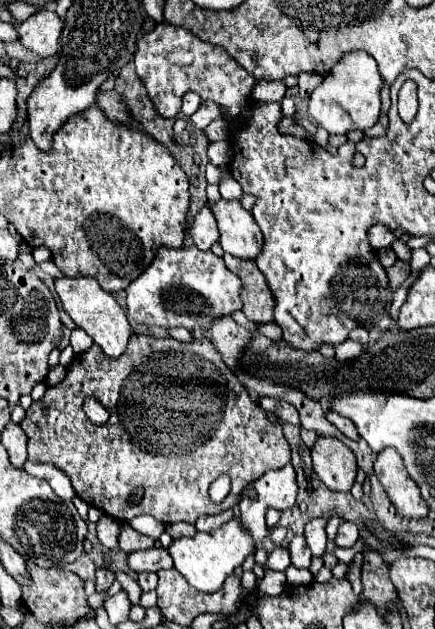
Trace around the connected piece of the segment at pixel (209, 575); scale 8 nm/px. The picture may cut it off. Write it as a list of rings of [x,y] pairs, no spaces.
[[[232,518],[212,532],[196,532],[192,538],[180,538],[170,544],[170,556],[174,558],[174,568],[186,578],[186,582],[200,592],[214,592],[222,588],[224,580],[242,566],[244,558],[254,552],[254,538],[242,526],[240,518]]]

